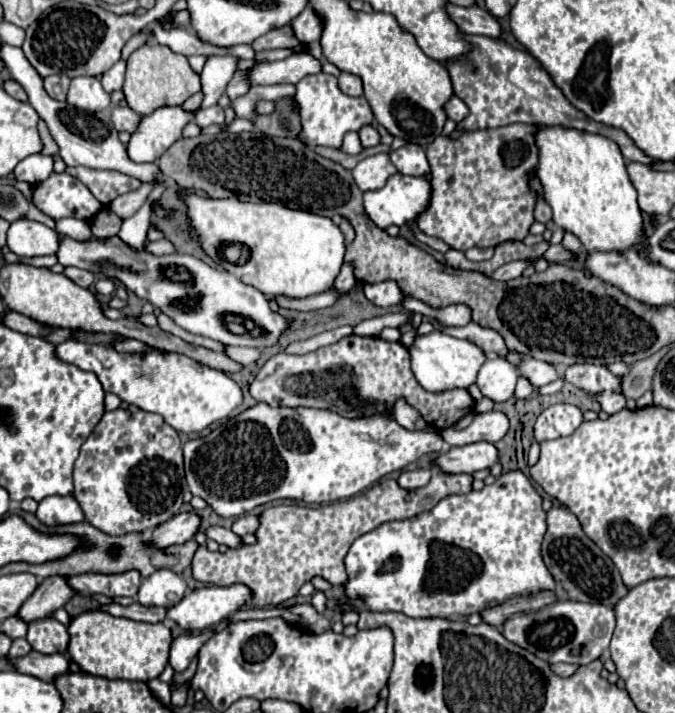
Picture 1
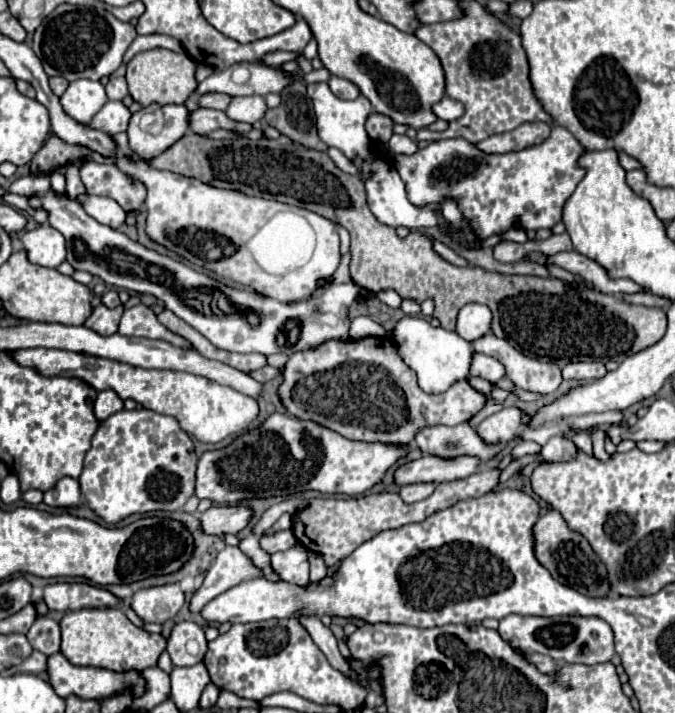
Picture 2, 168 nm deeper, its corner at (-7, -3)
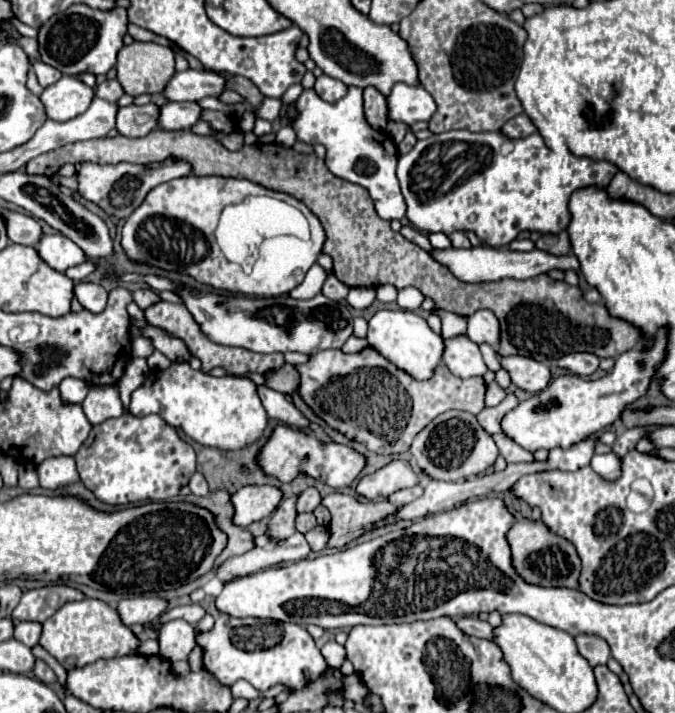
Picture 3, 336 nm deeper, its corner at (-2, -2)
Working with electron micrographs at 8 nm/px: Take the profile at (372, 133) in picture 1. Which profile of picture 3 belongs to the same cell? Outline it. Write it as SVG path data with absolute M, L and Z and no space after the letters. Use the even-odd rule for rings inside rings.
M364 89L364 117L376 131L384 131L388 125L388 103L376 89Z

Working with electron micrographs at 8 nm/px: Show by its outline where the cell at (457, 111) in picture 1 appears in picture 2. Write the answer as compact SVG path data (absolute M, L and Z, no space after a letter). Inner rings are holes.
M441 98L433 108L433 114L437 116L437 118L441 118L441 120L447 120L447 122L451 122L451 120L457 120L459 116L463 116L463 104L461 102L457 102L457 100L453 100L453 98Z

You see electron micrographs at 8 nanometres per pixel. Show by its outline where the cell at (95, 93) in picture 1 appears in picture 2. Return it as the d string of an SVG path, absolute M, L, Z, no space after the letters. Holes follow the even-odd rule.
M83 78L71 82L59 98L59 102L67 116L71 116L77 122L89 122L107 102L107 94L101 82Z

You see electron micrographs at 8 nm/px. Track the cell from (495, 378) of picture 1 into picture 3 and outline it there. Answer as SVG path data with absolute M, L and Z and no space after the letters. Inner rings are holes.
M462 335L444 341L446 341L444 365L456 377L482 377L488 371L478 345L472 343L468 337Z

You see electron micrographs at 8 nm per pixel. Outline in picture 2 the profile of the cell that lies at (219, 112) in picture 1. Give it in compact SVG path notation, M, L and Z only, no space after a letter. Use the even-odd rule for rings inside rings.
M197 108L191 112L191 126L189 130L193 130L195 134L209 134L217 128L225 128L225 130L237 130L237 122L231 120L225 112L221 110L211 110L211 108Z

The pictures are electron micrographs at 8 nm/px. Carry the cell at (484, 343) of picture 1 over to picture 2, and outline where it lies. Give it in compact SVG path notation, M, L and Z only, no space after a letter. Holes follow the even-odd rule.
M487 334L473 342L473 350L497 358L505 370L507 378L527 390L537 394L551 394L561 384L561 370L557 366L551 366L551 362L539 362L533 358L527 358L519 354L509 342L503 342L495 334Z

